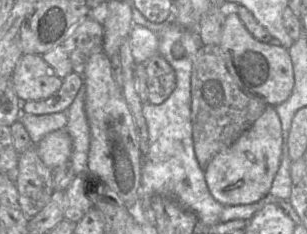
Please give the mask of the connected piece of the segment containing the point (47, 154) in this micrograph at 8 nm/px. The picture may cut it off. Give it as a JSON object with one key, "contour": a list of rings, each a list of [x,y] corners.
{"contour":[[[65,128],[50,132],[37,145],[37,153],[51,170],[69,162],[73,141]]]}

